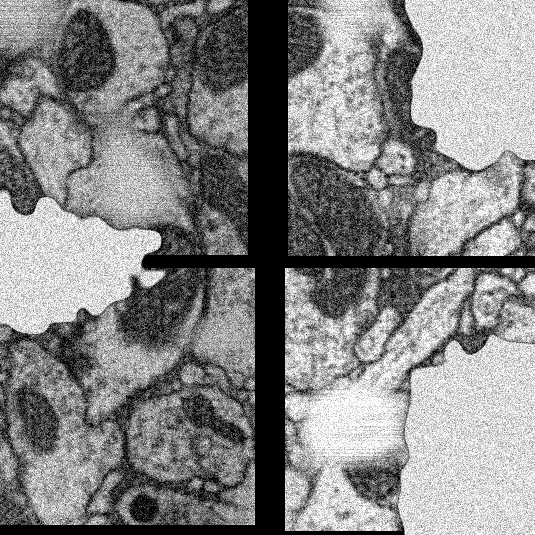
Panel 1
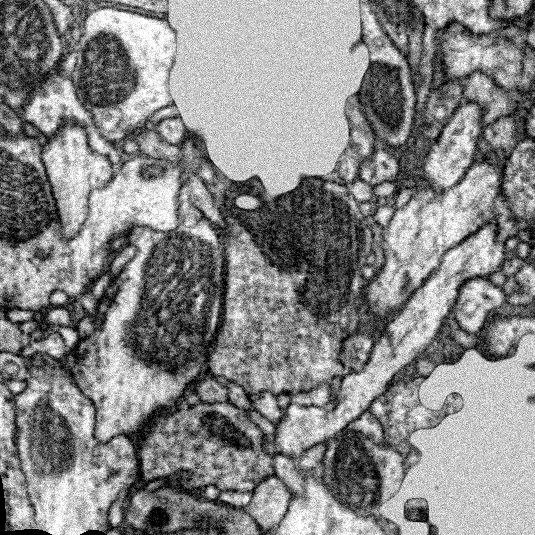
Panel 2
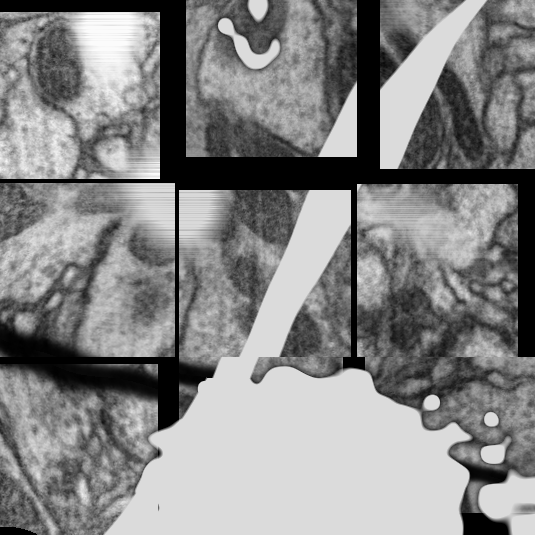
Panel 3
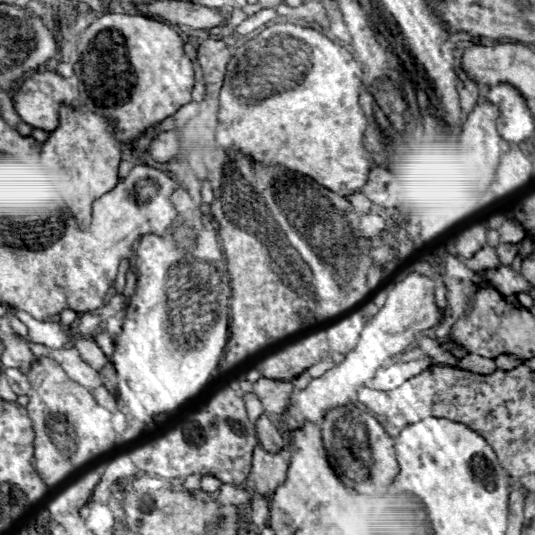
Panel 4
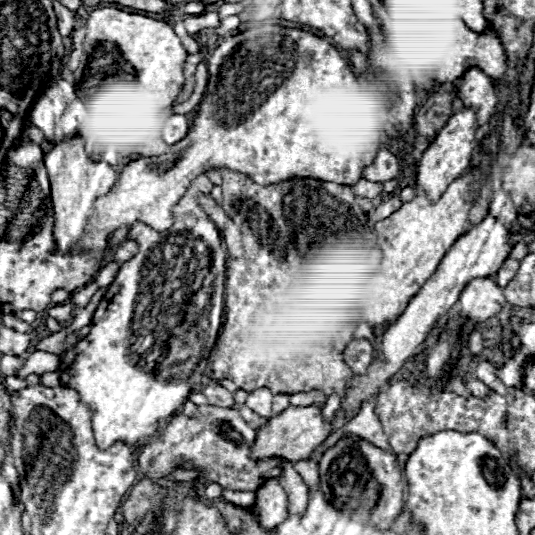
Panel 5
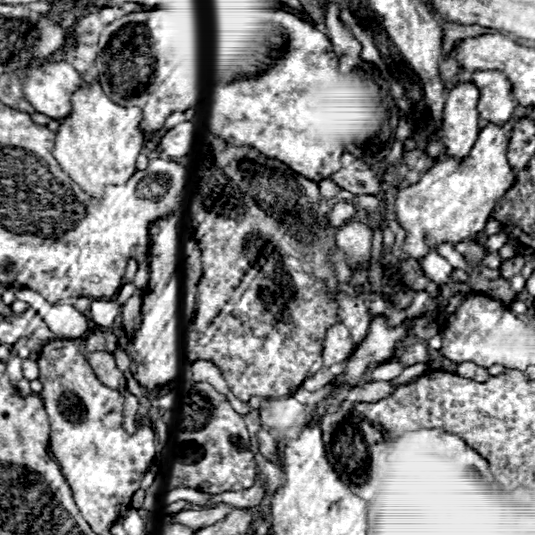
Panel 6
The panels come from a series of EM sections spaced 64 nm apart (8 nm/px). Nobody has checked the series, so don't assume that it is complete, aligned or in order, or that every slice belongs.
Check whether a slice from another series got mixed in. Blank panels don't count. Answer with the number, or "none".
none

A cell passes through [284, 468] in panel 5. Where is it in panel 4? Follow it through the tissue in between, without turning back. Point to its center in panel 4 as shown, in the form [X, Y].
[271, 438]

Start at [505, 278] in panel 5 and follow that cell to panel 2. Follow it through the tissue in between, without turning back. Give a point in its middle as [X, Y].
[510, 268]

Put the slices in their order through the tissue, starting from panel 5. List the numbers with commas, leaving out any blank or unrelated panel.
5, 2, 1, 4, 6, 3

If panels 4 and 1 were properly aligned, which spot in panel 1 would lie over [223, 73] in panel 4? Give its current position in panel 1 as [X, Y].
[196, 50]

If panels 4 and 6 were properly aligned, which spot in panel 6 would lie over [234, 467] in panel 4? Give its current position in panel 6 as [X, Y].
[232, 482]

